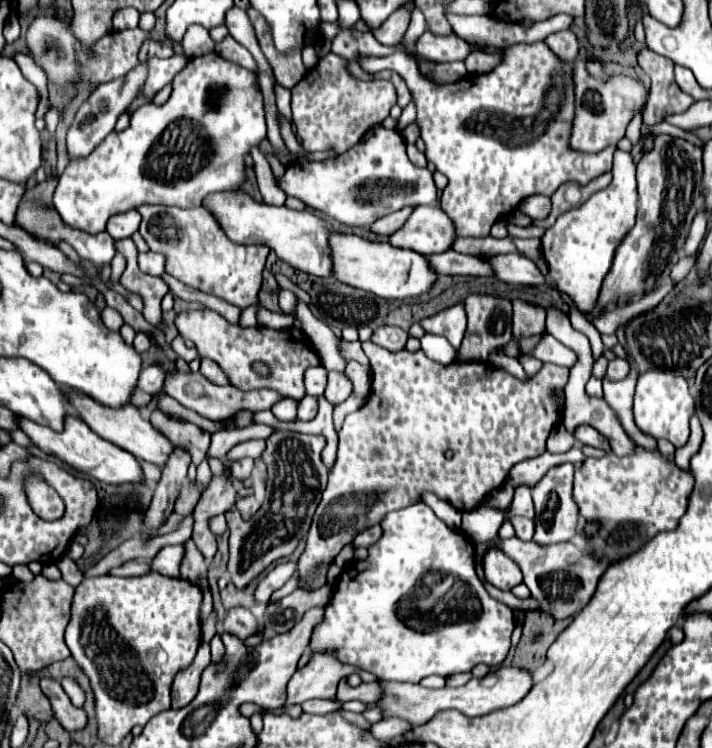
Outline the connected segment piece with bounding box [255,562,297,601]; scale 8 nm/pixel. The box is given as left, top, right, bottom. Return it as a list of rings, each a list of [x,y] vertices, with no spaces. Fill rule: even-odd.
[[[295,562],[278,564],[259,583],[259,587],[255,591],[255,599],[257,601],[269,601],[271,594],[281,589],[291,579],[291,576],[296,572],[296,567]]]

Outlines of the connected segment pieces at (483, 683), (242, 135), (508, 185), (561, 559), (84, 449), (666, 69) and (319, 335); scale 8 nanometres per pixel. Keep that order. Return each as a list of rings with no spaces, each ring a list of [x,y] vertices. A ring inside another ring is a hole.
[[[499,667],[491,673],[487,673],[483,679],[471,679],[467,685],[451,689],[451,687],[443,687],[443,689],[427,689],[421,685],[413,685],[413,683],[399,683],[399,681],[377,681],[381,685],[381,699],[377,701],[377,705],[381,707],[383,719],[387,717],[401,717],[405,721],[409,721],[411,725],[423,725],[427,723],[435,713],[443,711],[443,709],[457,709],[467,717],[479,717],[479,715],[487,715],[491,711],[497,709],[505,709],[511,707],[515,703],[519,703],[529,689],[533,687],[533,677],[529,675],[529,671],[525,669],[517,669],[517,667]]]
[[[207,53],[189,59],[189,65],[173,79],[171,85],[173,91],[165,105],[141,105],[131,115],[131,125],[125,131],[109,133],[109,137],[105,137],[105,141],[101,141],[101,145],[89,153],[89,157],[69,161],[53,193],[53,205],[61,217],[69,217],[71,227],[87,233],[99,233],[105,231],[105,223],[111,215],[137,209],[145,203],[177,205],[187,209],[199,207],[207,193],[239,189],[245,179],[243,155],[249,153],[251,145],[259,145],[267,137],[263,95],[257,87],[257,77],[253,71],[223,59],[219,53]],[[181,119],[189,119],[199,125],[199,137],[205,141],[203,145],[191,145],[191,149],[165,149],[161,145],[163,131]]]
[[[537,41],[537,43],[531,43],[531,45],[513,45],[513,49],[507,49],[507,51],[503,53],[503,59],[501,59],[501,63],[499,63],[495,69],[491,69],[489,73],[481,73],[481,75],[467,75],[467,77],[463,77],[461,81],[457,81],[457,83],[453,83],[453,85],[435,85],[433,81],[429,81],[427,77],[423,77],[423,75],[419,73],[419,65],[417,65],[417,61],[415,61],[415,57],[409,55],[409,53],[405,53],[405,51],[397,51],[397,53],[387,55],[387,57],[365,57],[365,55],[359,55],[359,57],[357,57],[357,63],[359,63],[359,65],[363,67],[363,71],[367,71],[367,73],[377,73],[377,71],[383,71],[383,69],[393,69],[393,71],[397,71],[397,73],[405,79],[405,83],[407,83],[407,87],[409,87],[409,91],[411,91],[415,103],[417,103],[417,123],[419,123],[419,127],[421,127],[421,139],[423,139],[425,145],[427,145],[427,151],[425,151],[427,161],[435,163],[437,171],[441,171],[441,173],[449,179],[449,185],[443,189],[443,195],[441,195],[441,207],[443,207],[443,211],[453,219],[459,237],[487,237],[491,225],[493,225],[501,215],[511,213],[525,197],[537,195],[537,193],[539,193],[539,195],[553,195],[553,193],[557,191],[559,185],[569,183],[569,181],[575,181],[575,183],[579,183],[579,185],[587,185],[591,179],[599,177],[601,173],[611,171],[615,147],[607,147],[607,149],[603,149],[601,153],[591,153],[591,155],[589,155],[589,153],[577,153],[575,149],[569,149],[569,133],[571,133],[573,111],[575,111],[573,65],[571,65],[571,63],[565,63],[565,61],[561,61],[561,59],[557,59],[557,55],[551,53],[551,49],[545,45],[545,41]]]
[[[517,537],[513,539],[491,539],[485,543],[475,543],[477,555],[485,555],[491,547],[505,551],[521,569],[523,583],[531,589],[531,595],[539,601],[541,609],[551,613],[555,619],[565,619],[571,615],[577,615],[593,597],[597,589],[597,581],[601,573],[605,573],[605,561],[591,557],[589,553],[581,551],[573,543],[569,545],[551,545],[551,547],[539,547],[533,545],[533,541],[521,541]]]
[[[75,415],[65,417],[65,429],[63,429],[61,433],[57,433],[57,431],[45,427],[45,425],[37,425],[35,421],[29,421],[29,419],[25,419],[25,417],[17,417],[17,427],[19,427],[19,429],[33,441],[33,445],[37,445],[41,451],[51,453],[53,457],[65,461],[67,465],[71,465],[71,467],[77,469],[77,471],[83,471],[83,473],[89,475],[89,477],[95,477],[95,479],[99,479],[99,481],[103,481],[103,483],[111,483],[111,485],[143,481],[141,465],[137,463],[137,459],[135,459],[129,451],[125,451],[125,449],[121,449],[121,447],[117,447],[117,445],[101,439],[95,431],[89,429],[89,425],[85,425],[85,421],[81,421],[81,419],[75,417]]]
[[[641,49],[637,53],[637,61],[651,79],[651,91],[643,113],[643,125],[653,127],[661,123],[667,115],[683,113],[695,103],[695,99],[681,91],[681,87],[675,83],[673,61],[649,49]]]
[[[299,301],[297,309],[295,309],[295,319],[301,323],[303,333],[307,335],[307,339],[311,341],[311,345],[315,347],[315,351],[321,355],[321,363],[327,371],[343,371],[345,369],[345,361],[339,355],[339,339],[337,335],[317,317],[313,317],[313,313],[309,311],[309,307]]]

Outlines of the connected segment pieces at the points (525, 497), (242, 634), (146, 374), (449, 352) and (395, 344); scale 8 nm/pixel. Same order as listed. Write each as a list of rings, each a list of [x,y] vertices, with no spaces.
[[[521,485],[515,489],[515,499],[507,511],[507,517],[515,517],[515,515],[523,515],[533,519],[535,517],[535,509],[533,509],[533,499],[531,499],[531,487]]]
[[[233,607],[229,609],[227,617],[225,617],[225,631],[233,633],[239,639],[245,639],[249,635],[253,635],[259,629],[257,619],[251,615],[249,609],[245,607]]]
[[[151,365],[141,371],[141,377],[137,379],[137,389],[143,389],[143,391],[155,395],[161,391],[163,379],[165,379],[165,369],[161,365]]]
[[[427,333],[425,337],[421,337],[420,345],[421,349],[425,351],[425,355],[431,357],[433,361],[439,361],[439,363],[451,363],[453,357],[455,357],[453,345],[451,345],[443,335]]]
[[[385,325],[385,327],[379,327],[379,329],[371,335],[371,341],[377,343],[379,347],[385,347],[387,351],[401,351],[401,349],[405,349],[407,337],[409,337],[407,331],[403,331],[401,327]]]

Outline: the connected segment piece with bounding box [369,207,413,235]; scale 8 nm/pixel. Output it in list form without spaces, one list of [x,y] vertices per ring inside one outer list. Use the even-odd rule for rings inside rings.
[[[405,207],[401,211],[395,211],[391,215],[385,215],[385,217],[377,219],[369,229],[373,233],[379,233],[379,235],[393,235],[409,219],[409,213],[411,211],[413,211],[413,207]]]

